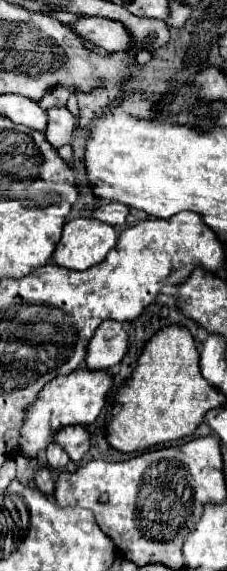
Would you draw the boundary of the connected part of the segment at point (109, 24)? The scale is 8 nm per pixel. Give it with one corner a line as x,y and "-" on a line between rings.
84,17
80,23
72,23
72,27
80,37
96,43
106,51
126,51
134,47
132,33
124,23
118,23
114,19

